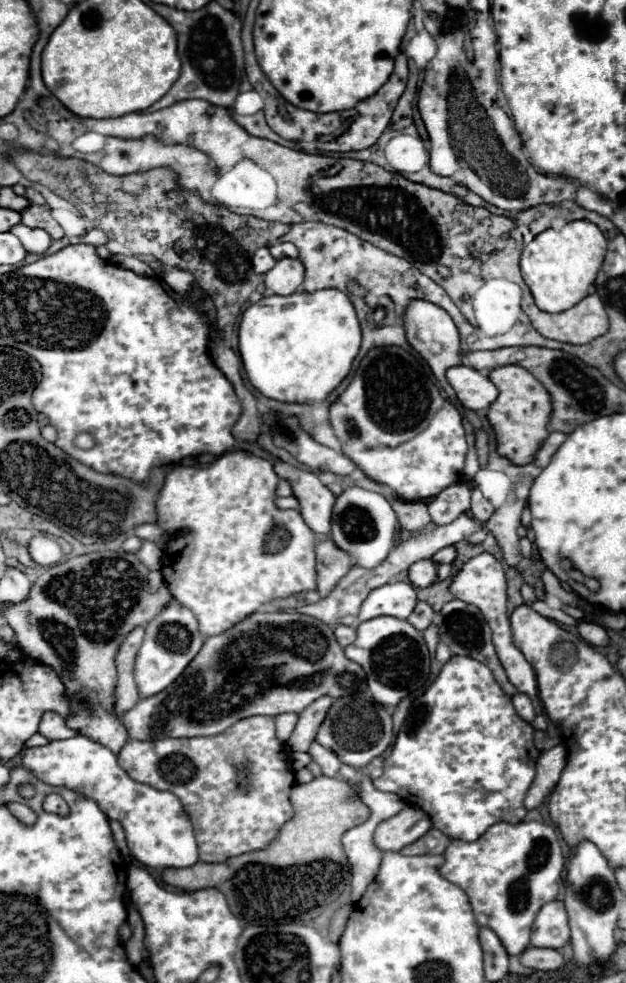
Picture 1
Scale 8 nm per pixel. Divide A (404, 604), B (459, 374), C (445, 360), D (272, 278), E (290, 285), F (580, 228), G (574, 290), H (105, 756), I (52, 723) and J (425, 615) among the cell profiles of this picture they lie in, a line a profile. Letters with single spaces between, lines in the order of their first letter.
A
B
C
D E
F G
H
I
J

